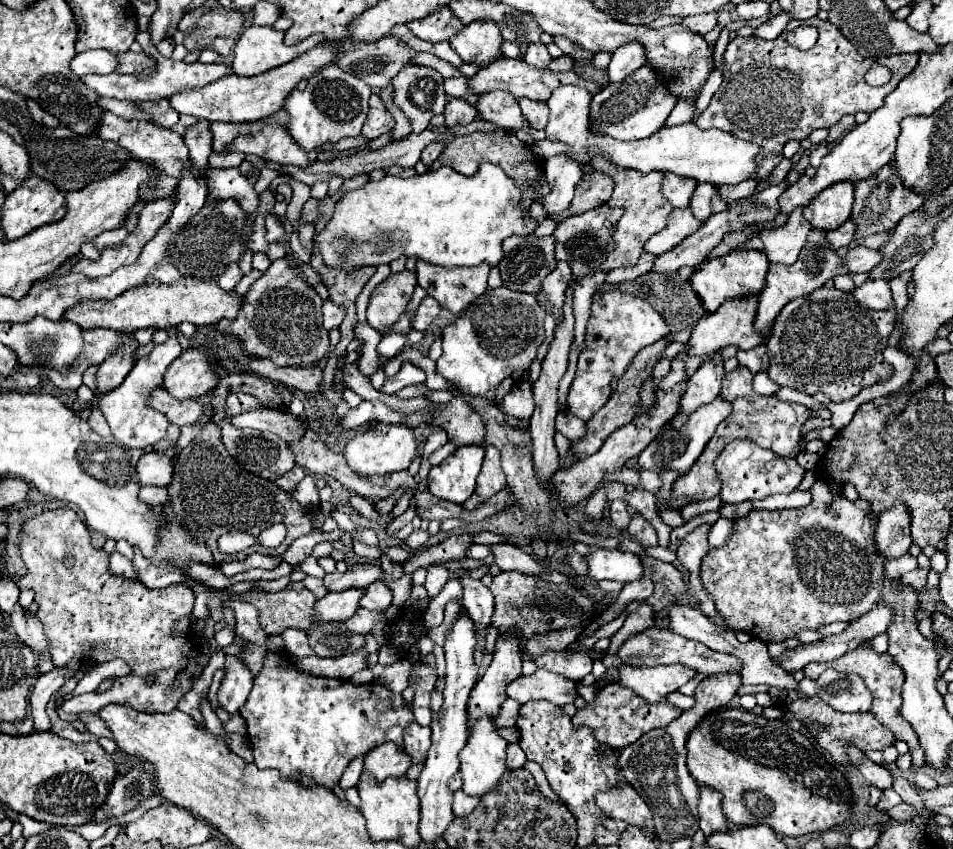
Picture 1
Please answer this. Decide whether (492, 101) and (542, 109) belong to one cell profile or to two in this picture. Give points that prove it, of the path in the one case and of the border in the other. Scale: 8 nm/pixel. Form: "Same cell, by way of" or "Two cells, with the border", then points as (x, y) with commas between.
Two cells, with the border (518, 99), (522, 114), (528, 124), (536, 130), (545, 129)

